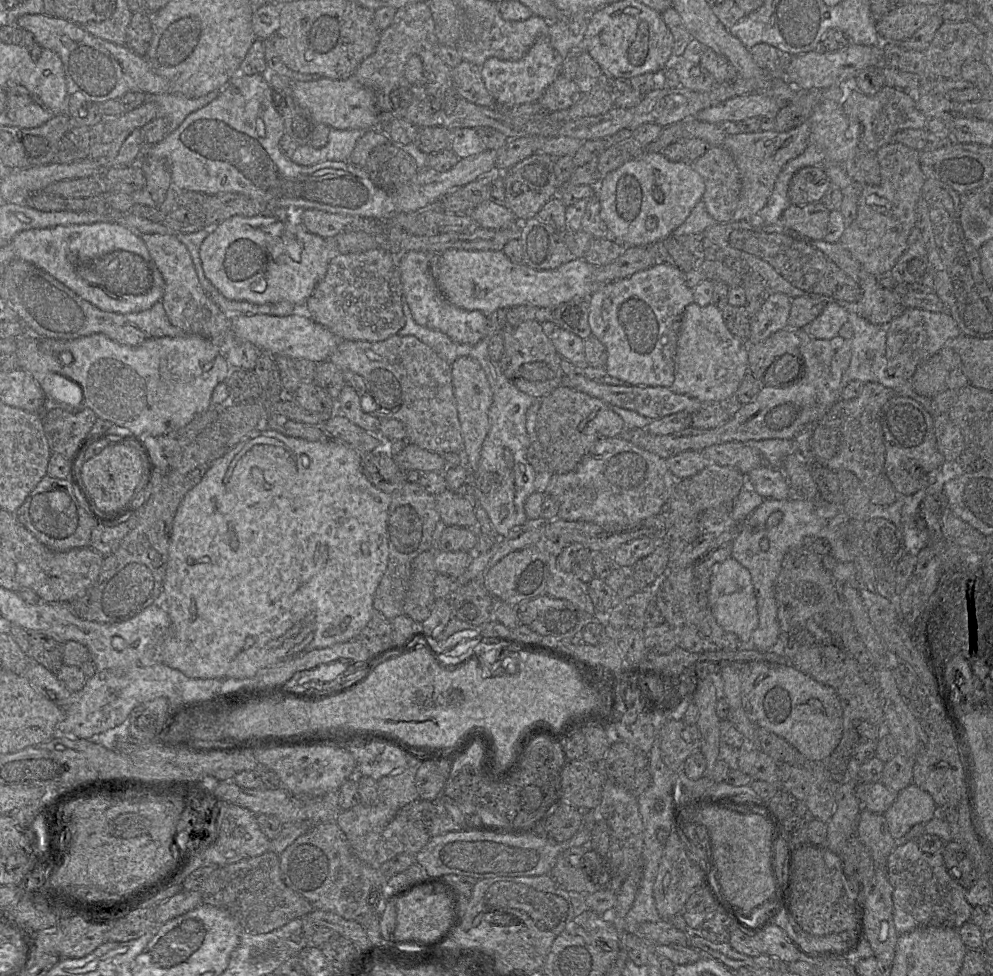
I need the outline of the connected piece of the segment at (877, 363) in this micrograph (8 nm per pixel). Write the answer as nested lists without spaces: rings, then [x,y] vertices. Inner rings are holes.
[[[848,312],[848,322],[853,327],[853,336],[850,340],[851,359],[848,368],[842,375],[840,391],[853,380],[862,383],[876,382],[887,388],[893,389],[899,395],[906,395],[919,402],[928,412],[931,412],[932,398],[916,393],[911,385],[911,379],[903,379],[891,376],[887,372],[887,360],[885,357],[886,333],[888,324],[873,324],[856,313]]]

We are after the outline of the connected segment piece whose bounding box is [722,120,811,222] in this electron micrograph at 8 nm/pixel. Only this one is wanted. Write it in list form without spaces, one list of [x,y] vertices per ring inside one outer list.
[[[807,120],[786,132],[772,130],[726,136],[722,147],[732,154],[741,180],[738,205],[732,221],[748,222],[752,215],[757,214],[767,204],[779,173],[787,162],[803,153],[810,144],[810,134],[811,128]]]

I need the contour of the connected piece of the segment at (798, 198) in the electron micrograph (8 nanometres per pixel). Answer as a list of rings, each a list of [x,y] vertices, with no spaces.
[[[807,166],[798,170],[788,187],[788,197],[793,205],[822,202],[831,181],[821,166]]]

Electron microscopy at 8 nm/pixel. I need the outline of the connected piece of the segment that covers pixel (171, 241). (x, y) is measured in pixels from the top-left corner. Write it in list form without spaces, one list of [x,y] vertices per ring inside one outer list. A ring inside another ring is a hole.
[[[140,234],[150,256],[161,272],[165,289],[162,303],[172,325],[185,334],[209,339],[219,349],[232,369],[254,370],[261,350],[251,342],[236,336],[231,317],[225,314],[201,286],[190,253],[175,234]]]

